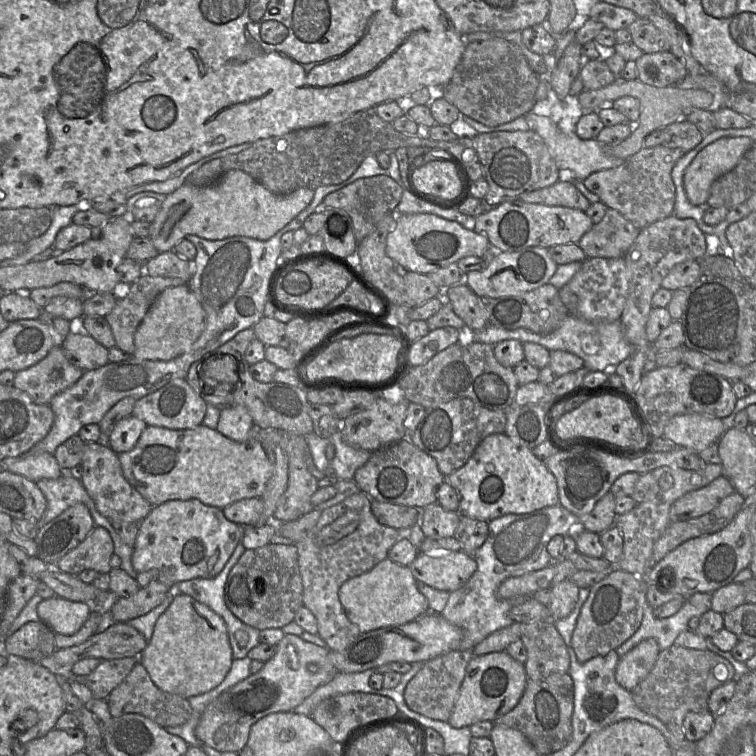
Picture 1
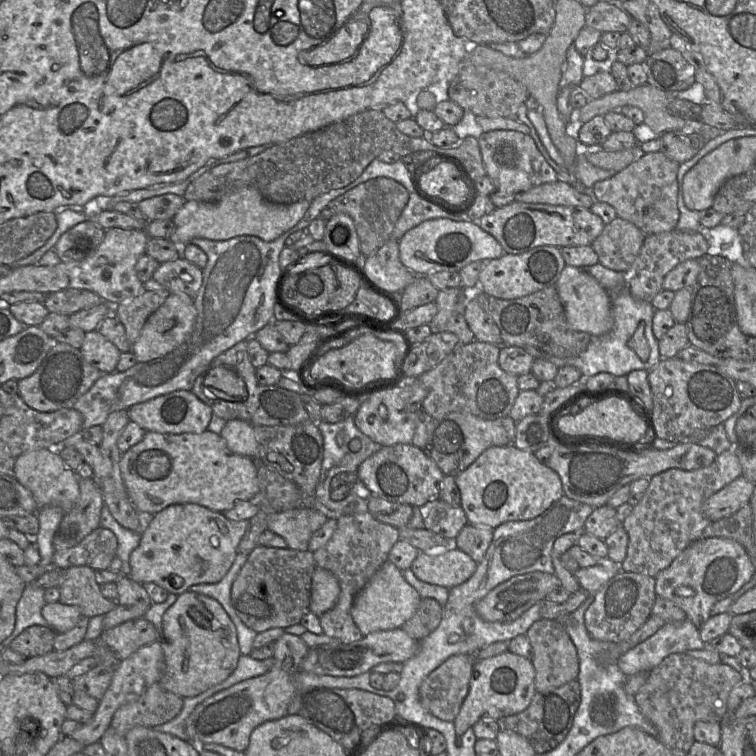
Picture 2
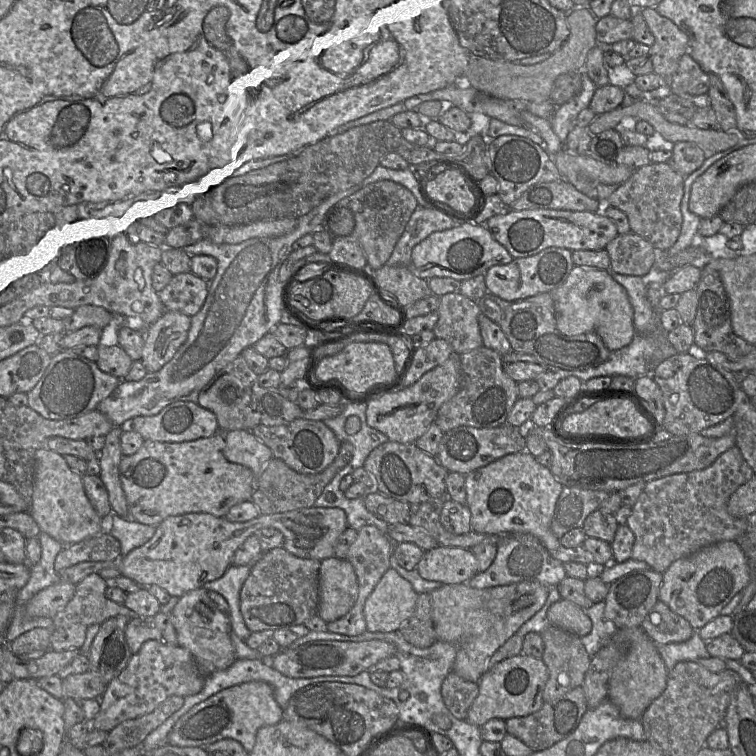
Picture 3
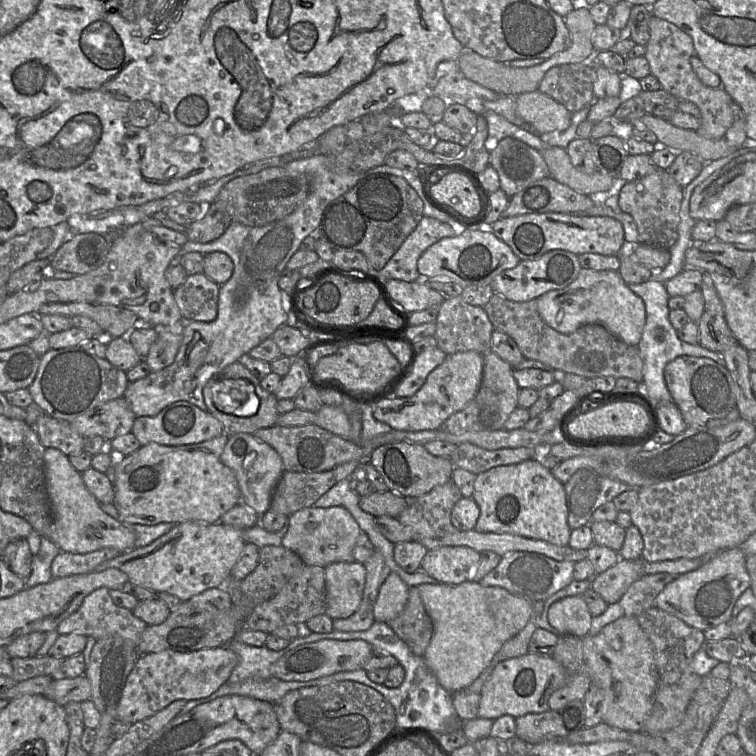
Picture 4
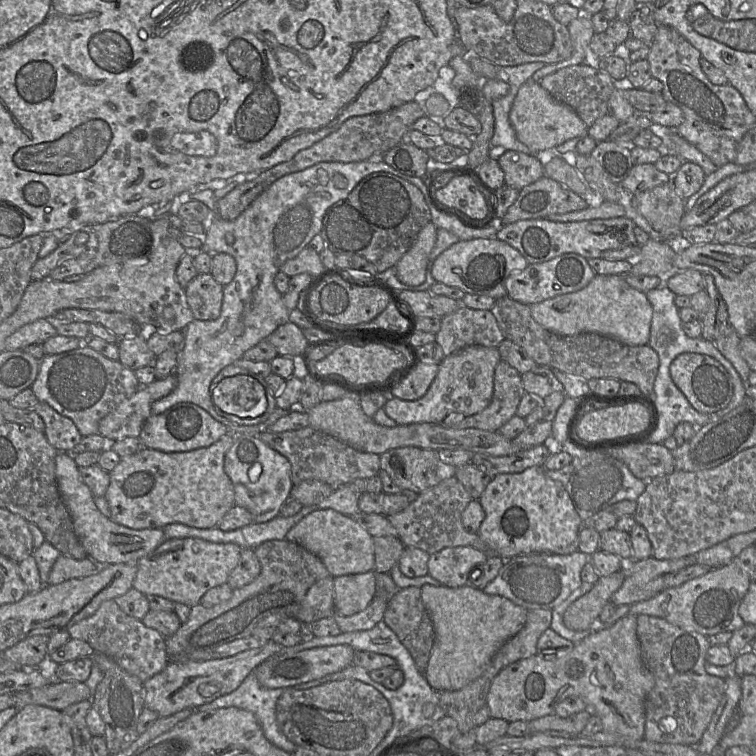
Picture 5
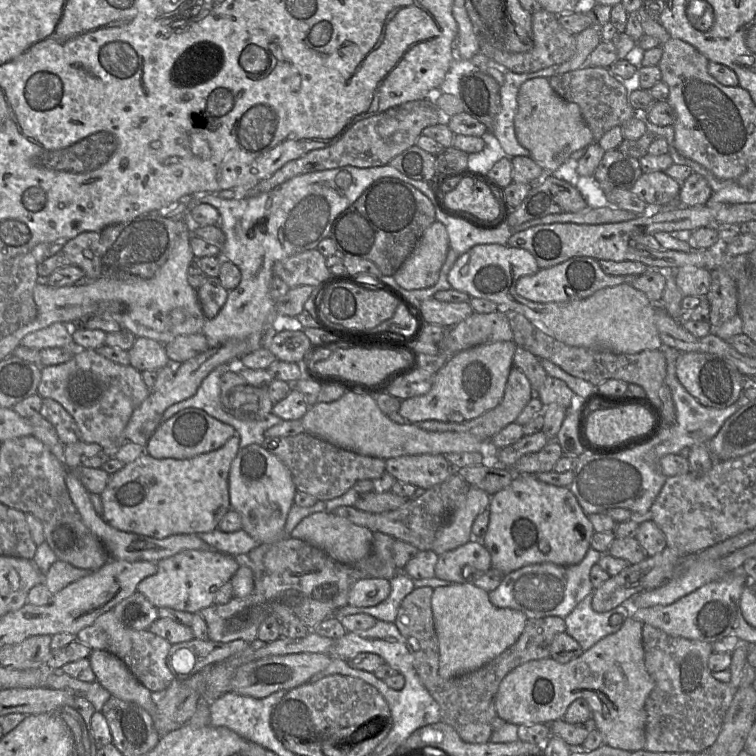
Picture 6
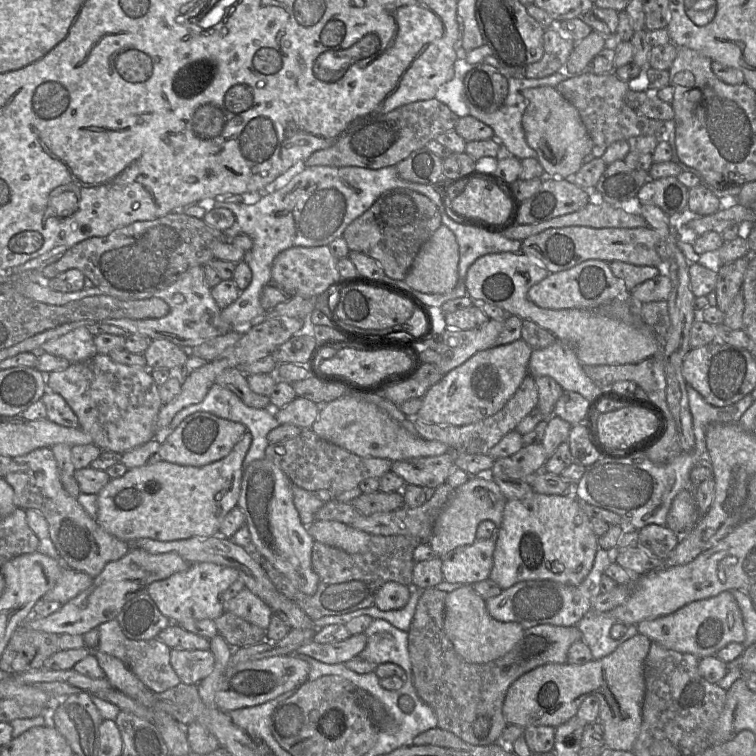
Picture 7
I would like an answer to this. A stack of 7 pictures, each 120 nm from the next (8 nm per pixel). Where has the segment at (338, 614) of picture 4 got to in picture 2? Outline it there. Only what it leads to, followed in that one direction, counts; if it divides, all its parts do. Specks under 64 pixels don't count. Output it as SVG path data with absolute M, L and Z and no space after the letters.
M316 567L311 582L310 611L319 617L335 606L339 594L337 578L330 571Z

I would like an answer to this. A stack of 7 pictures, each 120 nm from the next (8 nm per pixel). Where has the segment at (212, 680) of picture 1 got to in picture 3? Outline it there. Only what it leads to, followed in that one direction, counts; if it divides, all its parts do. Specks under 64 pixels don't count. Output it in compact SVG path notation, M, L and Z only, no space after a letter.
M204 588L191 590L180 597L172 610L172 616L178 646L192 654L204 676L225 670L236 661L230 637L232 631L230 606L221 594Z

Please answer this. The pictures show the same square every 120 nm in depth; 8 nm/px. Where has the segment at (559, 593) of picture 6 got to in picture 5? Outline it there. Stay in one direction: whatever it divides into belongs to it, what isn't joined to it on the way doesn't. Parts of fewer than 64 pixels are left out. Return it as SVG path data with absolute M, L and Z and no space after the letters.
M580 551L566 555L531 553L507 559L495 577L483 591L490 595L505 597L525 609L552 610L565 601L581 586L581 570L591 560L591 555Z

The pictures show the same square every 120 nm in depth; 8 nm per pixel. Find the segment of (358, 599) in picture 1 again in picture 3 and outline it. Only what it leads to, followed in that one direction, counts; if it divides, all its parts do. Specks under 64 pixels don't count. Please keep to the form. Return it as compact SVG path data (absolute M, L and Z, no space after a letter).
M390 567L365 602L367 631L397 631L412 616L417 597L411 583Z

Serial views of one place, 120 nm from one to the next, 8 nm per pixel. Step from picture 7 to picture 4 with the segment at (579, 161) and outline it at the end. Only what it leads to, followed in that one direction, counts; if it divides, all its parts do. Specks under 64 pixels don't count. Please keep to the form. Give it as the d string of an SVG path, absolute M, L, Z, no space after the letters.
M539 90L519 94L516 113L538 135L564 131L571 125L572 113Z

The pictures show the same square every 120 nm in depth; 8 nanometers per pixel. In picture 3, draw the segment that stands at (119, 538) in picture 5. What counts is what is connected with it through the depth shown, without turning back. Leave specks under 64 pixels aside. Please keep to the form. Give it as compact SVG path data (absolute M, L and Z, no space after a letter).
M47 448L35 450L34 485L29 514L41 532L64 546L78 543L104 531L104 521L85 494L82 475L68 466L63 455Z

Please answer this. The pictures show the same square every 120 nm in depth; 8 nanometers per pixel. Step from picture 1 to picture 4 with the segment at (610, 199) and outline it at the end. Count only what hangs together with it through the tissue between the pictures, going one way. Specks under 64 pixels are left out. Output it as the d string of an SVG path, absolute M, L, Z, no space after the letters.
M656 169L643 178L626 182L621 188L617 205L620 211L633 217L638 230L639 243L667 250L673 247L678 239L682 189L668 171L663 169Z

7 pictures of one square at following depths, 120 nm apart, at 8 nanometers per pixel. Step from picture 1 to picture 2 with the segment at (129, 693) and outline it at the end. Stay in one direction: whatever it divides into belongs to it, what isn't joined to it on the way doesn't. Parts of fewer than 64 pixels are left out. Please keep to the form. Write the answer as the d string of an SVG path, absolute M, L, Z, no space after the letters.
M154 683L135 702L121 706L113 715L110 727L120 736L137 726L157 727L175 718L182 710L184 698Z

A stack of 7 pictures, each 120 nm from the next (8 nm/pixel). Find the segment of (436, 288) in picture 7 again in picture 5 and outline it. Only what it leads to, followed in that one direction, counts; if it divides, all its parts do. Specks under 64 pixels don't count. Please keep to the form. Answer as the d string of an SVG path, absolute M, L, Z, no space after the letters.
M432 222L424 226L395 265L396 276L403 284L417 286L425 281L429 256L436 243L437 229Z

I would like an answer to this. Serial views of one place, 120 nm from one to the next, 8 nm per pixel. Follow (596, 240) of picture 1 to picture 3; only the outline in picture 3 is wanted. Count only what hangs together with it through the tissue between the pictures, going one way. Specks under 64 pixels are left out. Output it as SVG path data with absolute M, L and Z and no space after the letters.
M630 231L618 234L605 247L610 257L611 273L645 276L654 265L656 249L644 238Z

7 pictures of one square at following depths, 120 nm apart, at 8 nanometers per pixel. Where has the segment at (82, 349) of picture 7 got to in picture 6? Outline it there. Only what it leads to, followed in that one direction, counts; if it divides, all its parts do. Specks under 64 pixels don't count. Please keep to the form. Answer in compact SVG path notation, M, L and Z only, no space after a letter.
M56 322L46 328L27 334L20 345L37 350L58 347L75 354L78 346L73 340L72 331L77 328L79 327L72 323Z

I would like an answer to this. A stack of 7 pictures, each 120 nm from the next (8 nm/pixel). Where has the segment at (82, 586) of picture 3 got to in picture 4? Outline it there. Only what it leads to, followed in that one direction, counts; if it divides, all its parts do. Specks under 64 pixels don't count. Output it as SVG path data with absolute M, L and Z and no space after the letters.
M105 587L98 588L87 595L80 607L64 619L56 628L60 635L81 634L86 637L93 637L96 640L119 636L124 640L132 642L136 648L141 640L145 628L148 626L144 621L135 617L132 611L117 606L109 595L109 589Z

